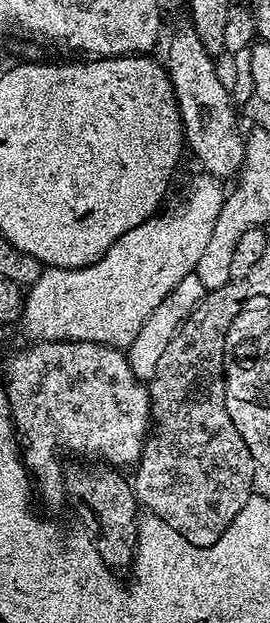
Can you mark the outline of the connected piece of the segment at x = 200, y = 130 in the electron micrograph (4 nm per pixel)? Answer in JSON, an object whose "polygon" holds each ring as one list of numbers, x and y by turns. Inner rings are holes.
{"polygon":[[191,31,185,33,176,33,168,41,168,61,166,60,166,68,168,70,168,78,172,84,172,90,176,96,176,104,180,108,180,121,184,124,184,139,187,148,192,149,192,153,196,156,196,161,205,169,207,176,212,179,223,179,222,177,235,178,240,171,240,165,244,162,244,142,245,138,240,137,240,133,236,130,236,109,234,98,230,92,229,86,224,85,224,81,220,78,220,73,216,70,213,54,206,51,206,47,202,47,202,39,198,39,198,35]]}

